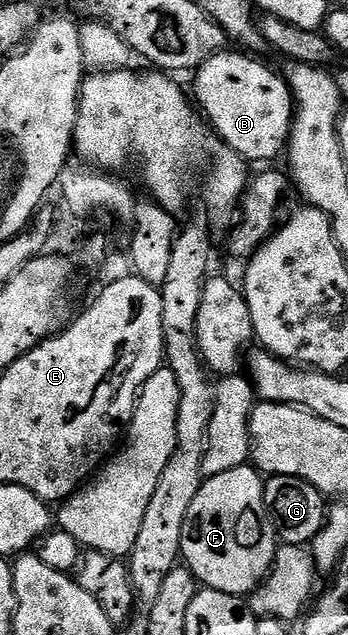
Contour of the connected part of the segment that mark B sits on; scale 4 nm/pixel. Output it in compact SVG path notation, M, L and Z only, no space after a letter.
M224 51L205 59L193 73L194 100L216 135L248 163L275 161L278 157L280 160L293 120L291 90L288 82L284 78L282 81L269 66L243 53Z

